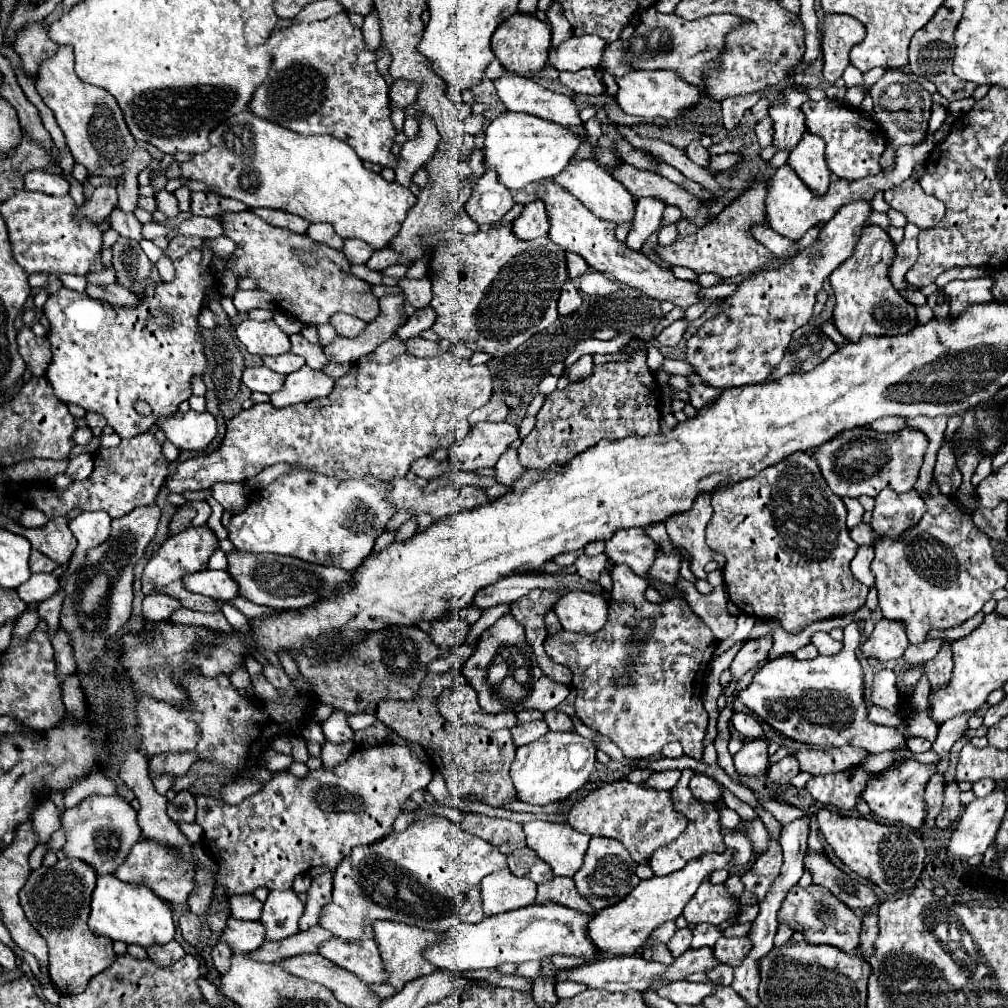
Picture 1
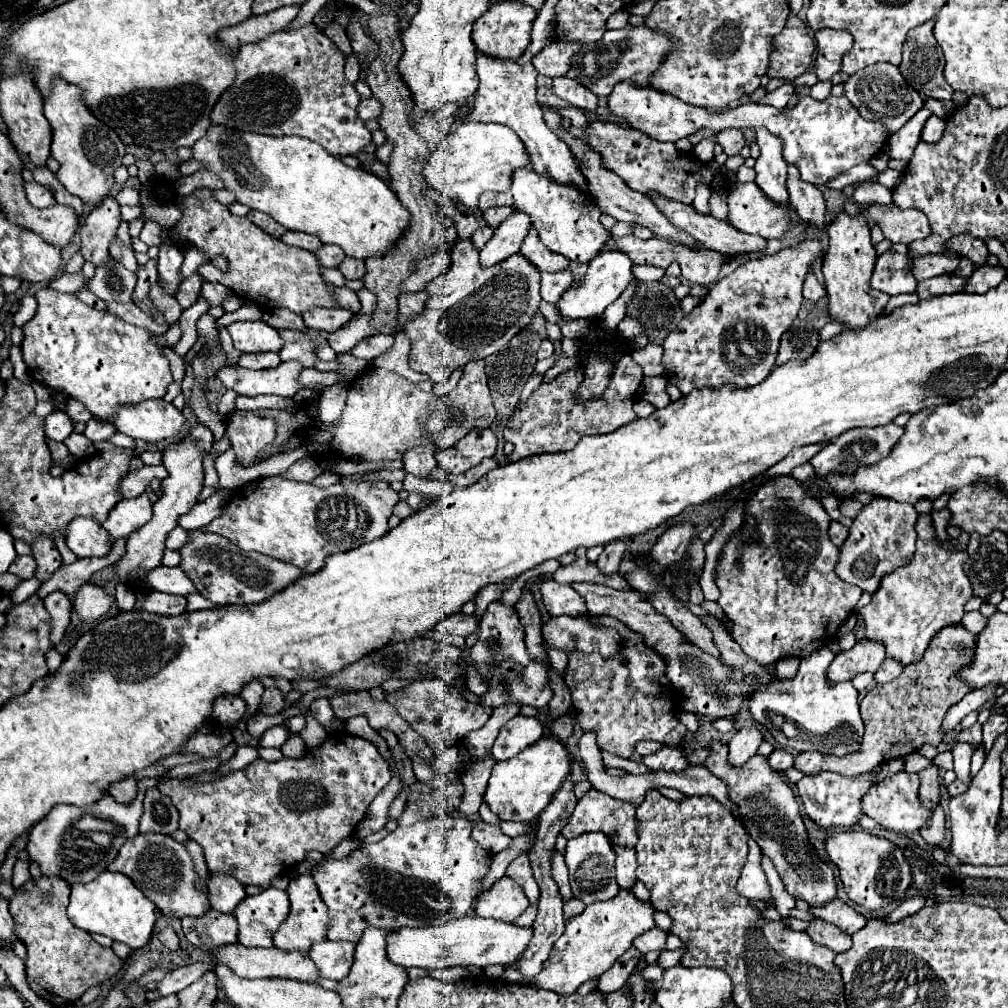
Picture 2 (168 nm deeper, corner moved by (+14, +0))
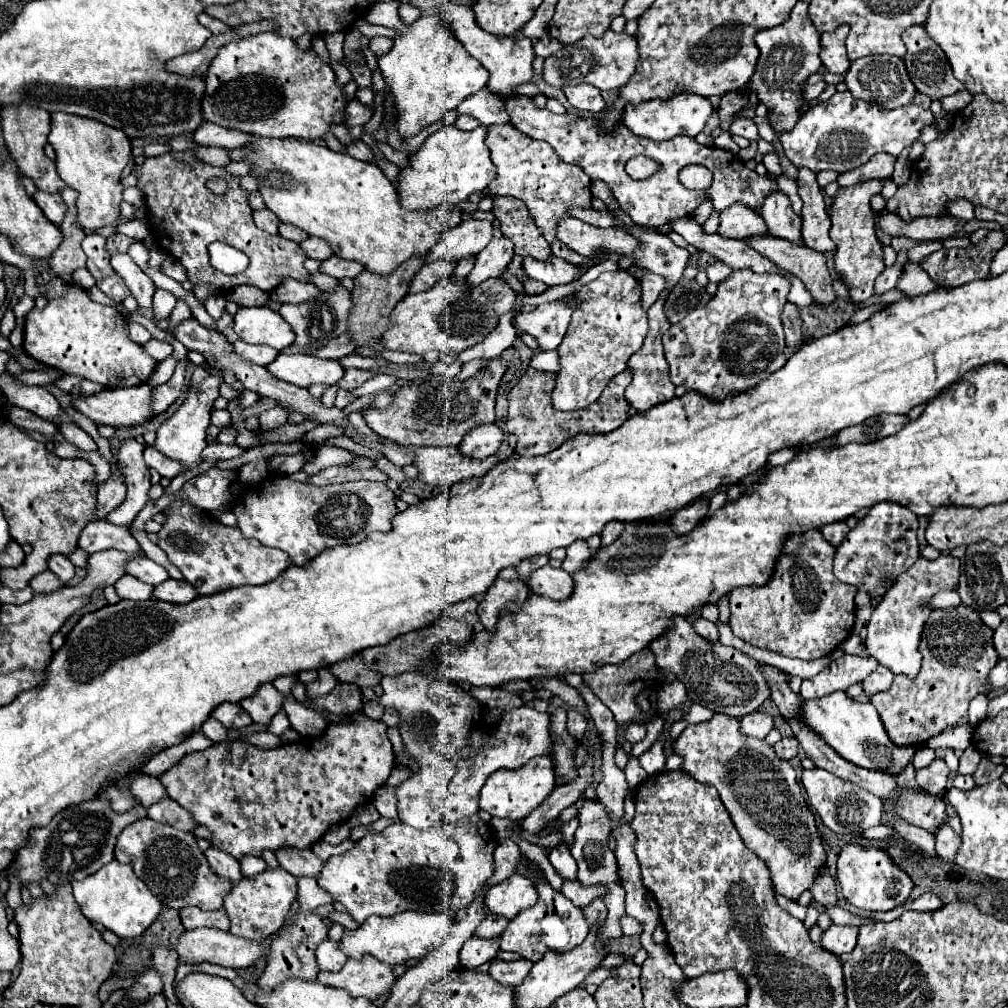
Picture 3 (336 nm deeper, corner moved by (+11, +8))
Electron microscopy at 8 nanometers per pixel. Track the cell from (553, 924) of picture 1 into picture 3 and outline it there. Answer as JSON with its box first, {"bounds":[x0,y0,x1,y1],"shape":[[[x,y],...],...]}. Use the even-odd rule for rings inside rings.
{"bounds":[341,911,455,965],"shape":[[[405,911],[393,917],[369,917],[359,929],[345,931],[341,939],[341,949],[351,959],[361,959],[365,953],[369,953],[383,963],[399,965],[399,963],[407,963],[409,959],[421,959],[423,955],[435,951],[435,947],[441,947],[453,925],[455,919],[443,913],[429,915],[429,913]]]}

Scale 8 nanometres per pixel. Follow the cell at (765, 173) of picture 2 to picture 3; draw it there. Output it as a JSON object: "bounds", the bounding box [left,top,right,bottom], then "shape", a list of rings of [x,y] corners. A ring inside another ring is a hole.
{"bounds":[761,189,801,243],"shape":[[[775,189],[771,195],[767,195],[761,207],[761,217],[769,227],[769,235],[789,239],[793,243],[801,241],[801,219],[793,213],[791,201],[781,189]]]}

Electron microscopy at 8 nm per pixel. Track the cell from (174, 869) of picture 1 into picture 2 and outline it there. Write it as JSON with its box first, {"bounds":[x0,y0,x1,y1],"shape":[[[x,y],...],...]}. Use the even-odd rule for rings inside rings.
{"bounds":[108,833,210,917],"shape":[[[138,833],[128,839],[114,863],[108,865],[110,871],[124,873],[134,881],[134,885],[164,913],[170,917],[186,917],[186,915],[204,915],[210,909],[208,889],[194,871],[194,863],[186,847],[174,841],[170,835],[162,833]]]}

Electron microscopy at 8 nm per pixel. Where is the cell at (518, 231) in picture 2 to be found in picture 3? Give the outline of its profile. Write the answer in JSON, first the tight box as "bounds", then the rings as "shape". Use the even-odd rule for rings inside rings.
{"bounds":[467,239,515,285],"shape":[[[491,239],[491,243],[477,255],[473,271],[467,275],[469,285],[479,285],[491,277],[499,277],[511,263],[515,251],[511,239]]]}

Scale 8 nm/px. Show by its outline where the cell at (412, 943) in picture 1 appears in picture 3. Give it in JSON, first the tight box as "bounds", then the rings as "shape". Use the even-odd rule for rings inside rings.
{"bounds":[317,955,397,1001],"shape":[[[363,955],[363,959],[359,961],[349,959],[339,973],[321,971],[317,975],[317,981],[345,989],[351,997],[367,997],[369,1001],[375,1001],[391,993],[391,987],[395,985],[397,977],[391,965],[379,963],[379,959],[371,955]]]}

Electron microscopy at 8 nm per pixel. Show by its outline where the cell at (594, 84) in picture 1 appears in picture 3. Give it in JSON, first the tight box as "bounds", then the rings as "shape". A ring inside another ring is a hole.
{"bounds":[563,83,605,113],"shape":[[[587,83],[563,87],[563,93],[567,95],[569,103],[577,109],[587,109],[587,111],[593,111],[593,113],[605,109],[605,101],[601,97],[601,91],[597,87],[587,85]]]}

